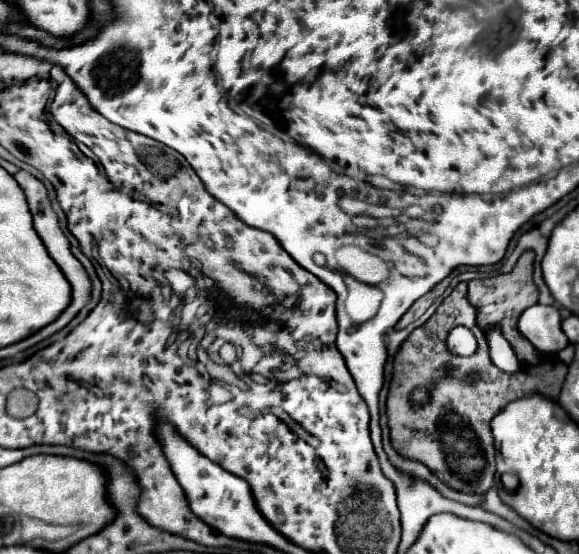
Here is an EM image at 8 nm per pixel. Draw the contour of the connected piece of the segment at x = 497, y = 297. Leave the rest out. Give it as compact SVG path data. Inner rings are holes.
M526 250L518 258L518 262L510 274L500 274L500 276L468 282L468 302L478 312L476 324L482 328L482 332L490 332L492 328L498 328L500 334L508 340L508 344L516 352L518 360L524 364L540 364L540 360L542 360L542 354L526 338L522 338L520 332L514 328L514 320L518 320L522 310L526 310L528 306L534 306L538 302L538 290L532 282L532 262L534 262L534 252Z

